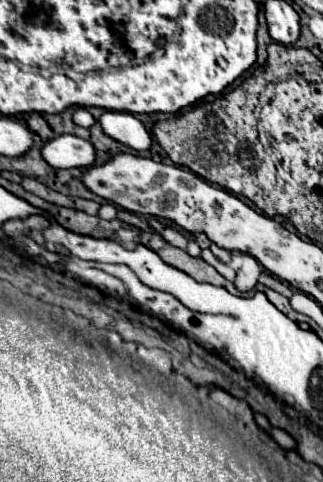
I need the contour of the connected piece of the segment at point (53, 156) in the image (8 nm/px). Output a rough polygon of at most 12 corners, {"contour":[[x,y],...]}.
{"contour":[[77,135],[45,141],[41,155],[55,169],[89,167],[93,145]]}

